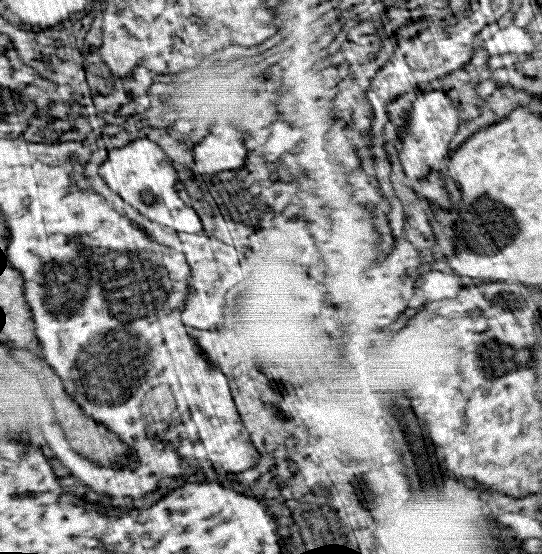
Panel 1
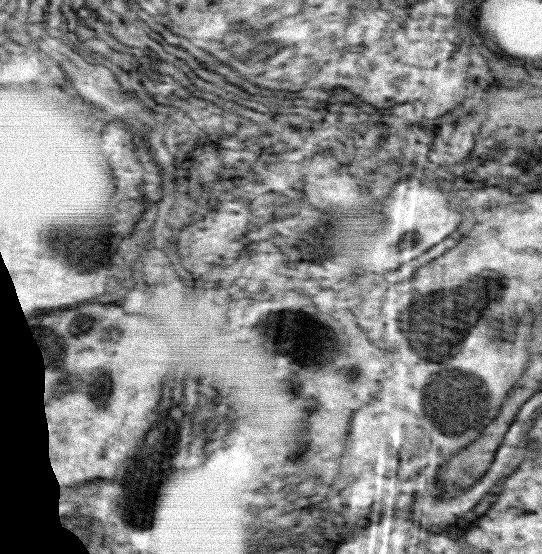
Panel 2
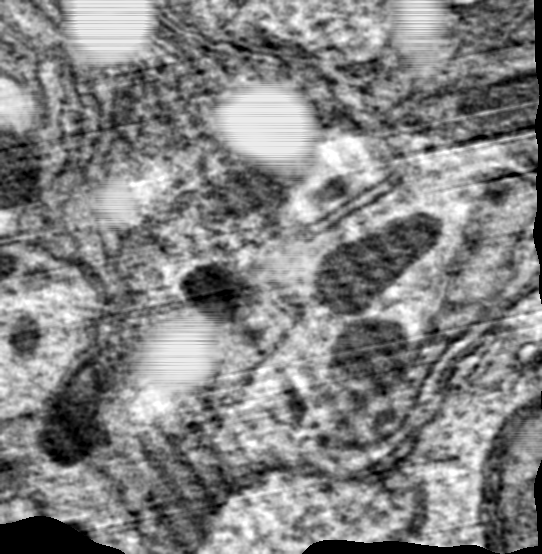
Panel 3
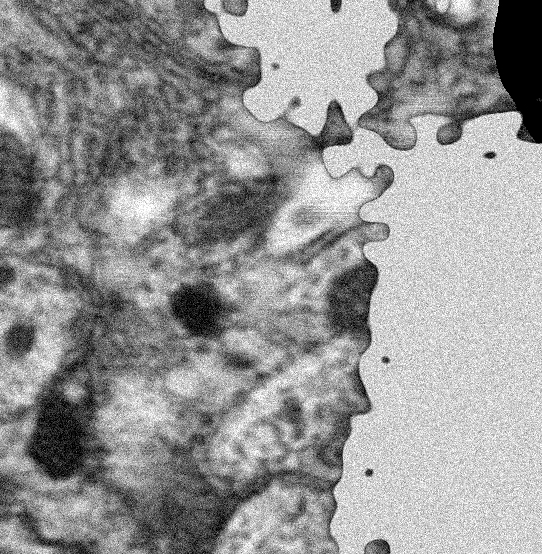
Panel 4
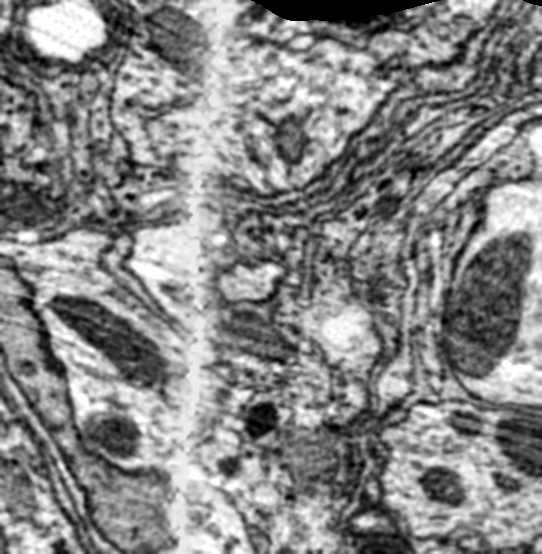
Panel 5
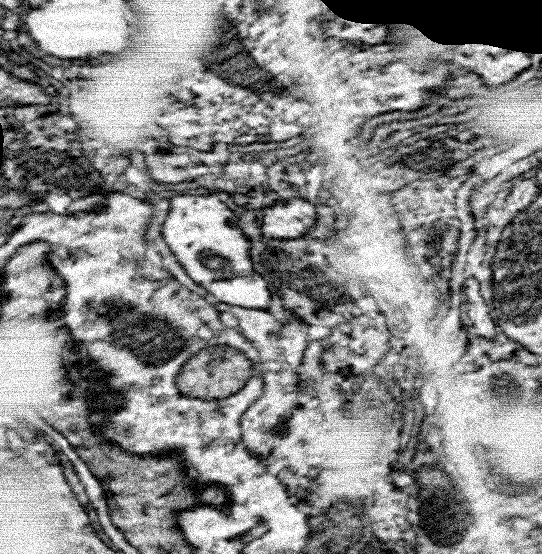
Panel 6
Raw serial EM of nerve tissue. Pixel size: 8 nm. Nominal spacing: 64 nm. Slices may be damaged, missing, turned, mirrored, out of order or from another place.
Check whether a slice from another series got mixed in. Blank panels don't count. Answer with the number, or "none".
none

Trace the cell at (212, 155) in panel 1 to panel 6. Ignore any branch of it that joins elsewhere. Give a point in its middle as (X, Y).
(287, 219)

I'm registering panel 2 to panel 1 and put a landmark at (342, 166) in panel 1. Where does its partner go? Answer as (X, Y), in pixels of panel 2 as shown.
(217, 183)

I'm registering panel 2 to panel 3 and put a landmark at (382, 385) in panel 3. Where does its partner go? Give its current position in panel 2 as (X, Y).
(464, 439)

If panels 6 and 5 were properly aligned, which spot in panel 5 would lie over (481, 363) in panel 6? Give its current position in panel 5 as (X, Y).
(442, 403)

